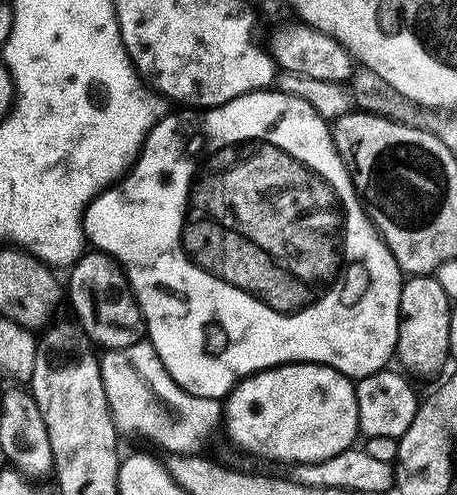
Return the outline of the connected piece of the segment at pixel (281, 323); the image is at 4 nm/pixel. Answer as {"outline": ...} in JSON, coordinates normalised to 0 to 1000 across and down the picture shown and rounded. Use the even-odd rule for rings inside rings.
{"outline":[[[573,182],[567,186],[543,186],[505,206],[484,210],[477,218],[453,218],[446,222],[396,222],[389,234],[361,230],[346,240],[317,277],[315,289],[295,315],[295,329],[289,333],[282,358],[276,354],[263,368],[232,378],[204,398],[204,406],[188,418],[182,459],[193,491],[210,507],[228,509],[230,515],[247,519],[265,537],[265,547],[274,552],[274,564],[282,572],[282,584],[291,588],[291,598],[300,604],[300,616],[309,628],[315,669],[322,673],[326,693],[339,699],[339,707],[352,725],[352,741],[370,754],[372,764],[389,776],[403,792],[416,792],[420,800],[451,800],[464,808],[484,808],[499,802],[512,782],[510,752],[519,764],[549,760],[558,752],[575,752],[582,743],[604,743],[611,735],[637,735],[643,731],[665,731],[672,735],[711,735],[720,743],[731,743],[735,752],[748,752],[753,760],[766,764],[788,764],[810,760],[816,752],[836,749],[842,735],[864,719],[869,701],[869,661],[877,648],[873,634],[873,602],[877,600],[877,576],[882,572],[882,552],[864,529],[856,505],[842,495],[842,483],[825,471],[825,459],[810,444],[794,418],[794,406],[772,376],[772,364],[764,356],[764,345],[755,341],[755,331],[746,325],[746,315],[737,309],[737,297],[729,291],[729,271],[722,253],[702,232],[683,218],[663,198],[635,194],[628,186],[613,182]]]}

